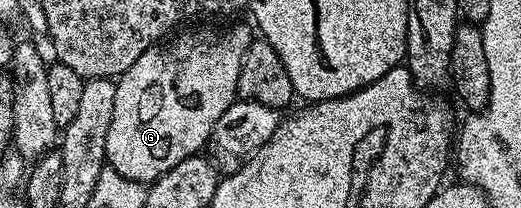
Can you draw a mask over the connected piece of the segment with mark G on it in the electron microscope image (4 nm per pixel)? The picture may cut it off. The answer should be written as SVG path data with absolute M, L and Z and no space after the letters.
M231 26L220 38L215 34L183 34L180 38L172 37L162 44L151 46L144 54L137 56L137 64L133 64L133 68L129 68L119 75L115 82L117 100L113 100L113 124L109 124L109 132L105 140L107 166L110 169L116 170L118 174L134 182L150 184L159 179L165 172L169 172L169 168L173 168L173 164L181 164L181 160L198 155L206 147L209 136L213 132L213 124L217 124L217 120L221 120L221 112L225 112L225 108L229 108L237 101L241 64L245 60L245 52L250 48L253 41L252 27L248 26Z

